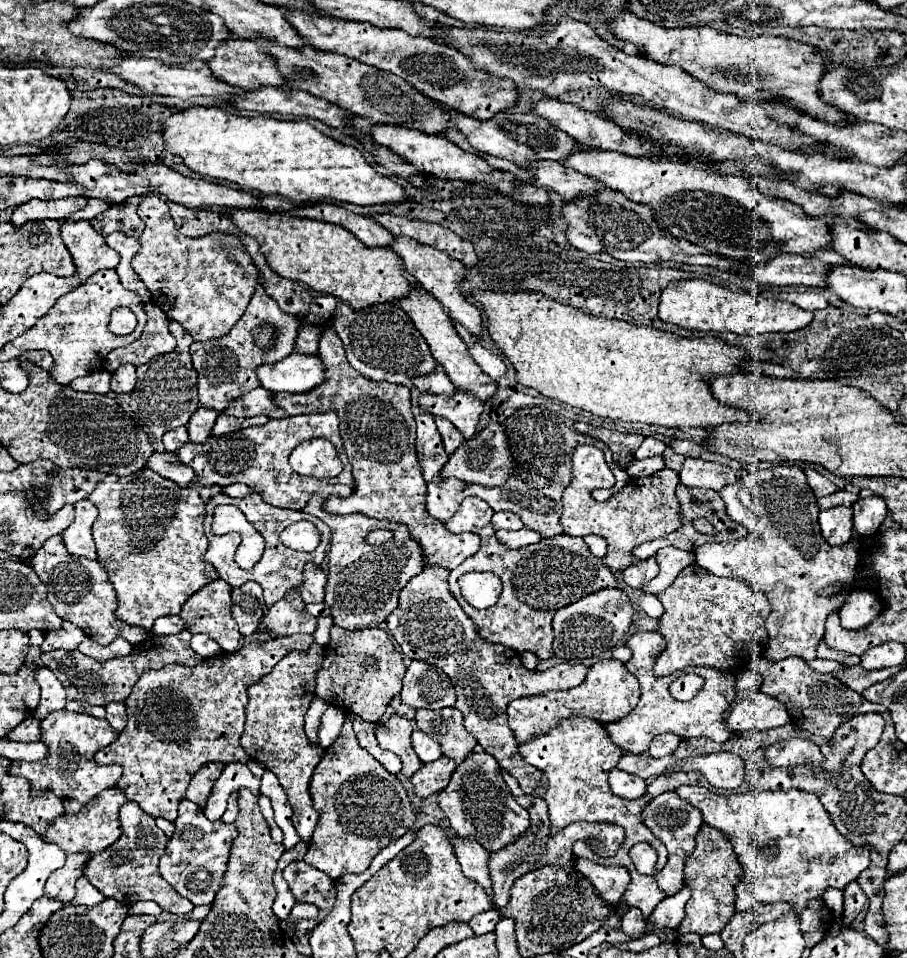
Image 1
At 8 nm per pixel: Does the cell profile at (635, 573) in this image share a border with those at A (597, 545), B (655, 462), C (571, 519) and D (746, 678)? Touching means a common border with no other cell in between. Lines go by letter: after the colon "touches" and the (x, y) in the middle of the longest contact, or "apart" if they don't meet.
A: apart
B: apart
C: touches (630, 565)
D: apart

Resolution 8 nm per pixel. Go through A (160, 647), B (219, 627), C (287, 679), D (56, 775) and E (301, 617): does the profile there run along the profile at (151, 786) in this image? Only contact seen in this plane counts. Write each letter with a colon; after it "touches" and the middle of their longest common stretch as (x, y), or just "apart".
A: touches (160, 669)
B: touches (230, 652)
C: touches (254, 684)
D: touches (109, 763)
E: touches (293, 633)

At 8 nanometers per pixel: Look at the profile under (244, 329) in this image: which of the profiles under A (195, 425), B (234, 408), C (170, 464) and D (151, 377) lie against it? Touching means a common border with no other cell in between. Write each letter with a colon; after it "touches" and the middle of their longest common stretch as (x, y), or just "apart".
A: touches (210, 408)
B: touches (240, 396)
C: apart
D: touches (196, 373)

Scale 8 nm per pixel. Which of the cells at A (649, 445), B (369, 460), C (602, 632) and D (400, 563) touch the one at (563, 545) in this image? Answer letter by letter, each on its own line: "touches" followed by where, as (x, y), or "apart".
A: apart
B: touches (461, 532)
C: touches (567, 605)
D: apart

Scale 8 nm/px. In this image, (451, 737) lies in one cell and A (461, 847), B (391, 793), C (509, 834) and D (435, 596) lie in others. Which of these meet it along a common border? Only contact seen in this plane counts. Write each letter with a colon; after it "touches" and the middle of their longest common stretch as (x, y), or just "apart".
A: apart
B: apart
C: touches (464, 757)
D: touches (464, 725)

